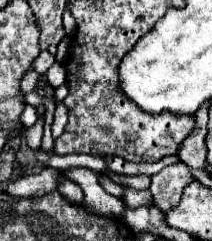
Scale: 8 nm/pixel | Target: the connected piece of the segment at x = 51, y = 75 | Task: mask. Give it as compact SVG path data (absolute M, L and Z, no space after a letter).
M54 62L46 72L46 80L52 84L52 88L62 86L64 84L64 66L60 66L60 62Z

